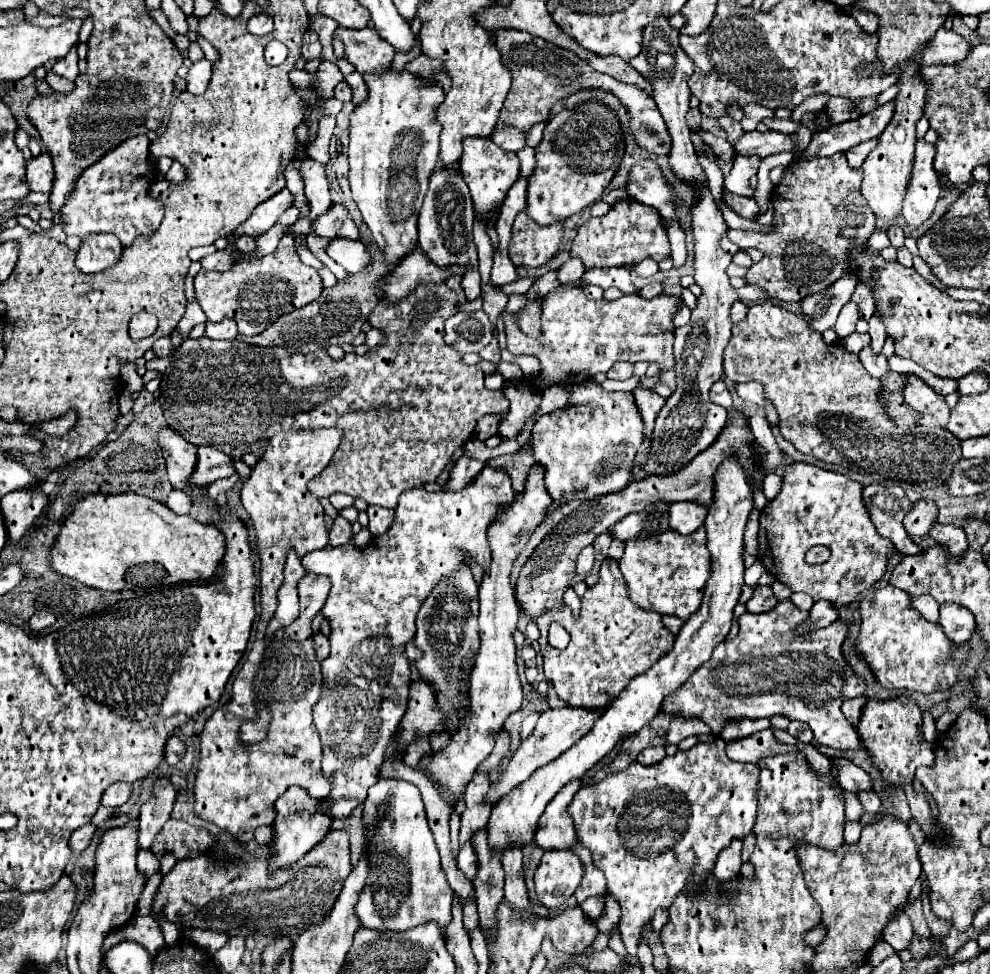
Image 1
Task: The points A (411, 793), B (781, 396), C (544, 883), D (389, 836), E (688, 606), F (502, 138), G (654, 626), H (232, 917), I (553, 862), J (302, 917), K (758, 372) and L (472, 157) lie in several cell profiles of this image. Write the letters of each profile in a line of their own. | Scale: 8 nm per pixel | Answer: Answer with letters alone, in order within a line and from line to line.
A D
B K
C I
E
F
G
H J
L

